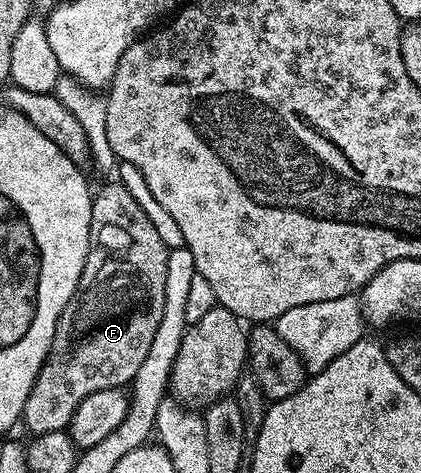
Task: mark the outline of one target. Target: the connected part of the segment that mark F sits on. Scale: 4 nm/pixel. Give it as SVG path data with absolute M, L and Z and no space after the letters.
M113 182L93 195L92 248L88 252L76 293L70 298L56 324L56 341L52 344L52 351L48 353L48 361L42 366L26 398L22 424L29 428L32 436L65 431L80 403L90 398L90 394L98 390L131 385L138 374L138 368L149 353L158 324L162 321L169 251L158 236L154 222L150 222L150 218L146 216L146 210L138 206L134 194L130 194L124 184Z

